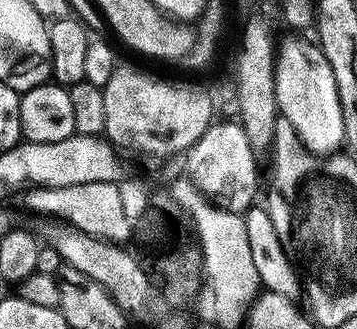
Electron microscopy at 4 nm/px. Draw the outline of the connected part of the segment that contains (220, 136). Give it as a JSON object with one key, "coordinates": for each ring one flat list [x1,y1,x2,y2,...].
{"coordinates":[[213,123,186,153,187,178,200,194,210,199,230,199,246,192,256,183,257,156,249,145,241,124]]}

